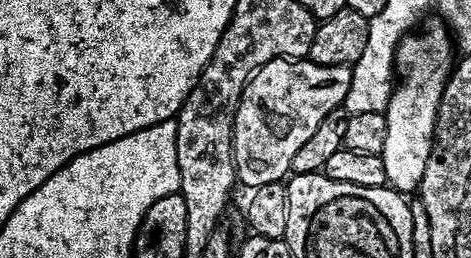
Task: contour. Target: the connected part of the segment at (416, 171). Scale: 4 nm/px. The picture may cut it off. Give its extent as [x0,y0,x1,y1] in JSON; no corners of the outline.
[382,34,453,194]

